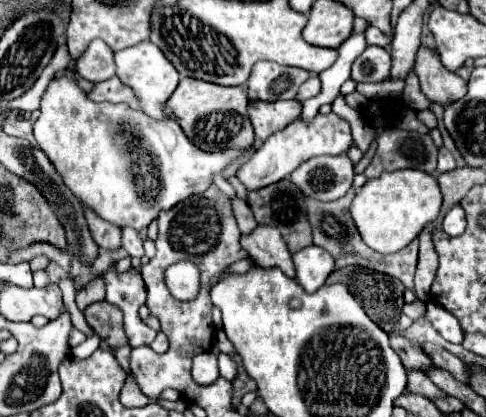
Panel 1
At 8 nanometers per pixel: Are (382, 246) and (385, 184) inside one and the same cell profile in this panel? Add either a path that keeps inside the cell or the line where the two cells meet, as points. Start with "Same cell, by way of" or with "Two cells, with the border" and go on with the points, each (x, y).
Same cell, by way of (395, 215)

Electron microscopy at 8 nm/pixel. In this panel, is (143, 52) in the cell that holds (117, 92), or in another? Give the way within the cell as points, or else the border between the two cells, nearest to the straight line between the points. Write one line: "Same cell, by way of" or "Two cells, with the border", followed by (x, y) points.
Two cells, with the border (116, 76), (118, 76), (121, 79), (122, 83), (125, 83), (126, 85), (132, 87), (133, 94), (136, 94), (136, 97), (140, 100), (141, 110)

